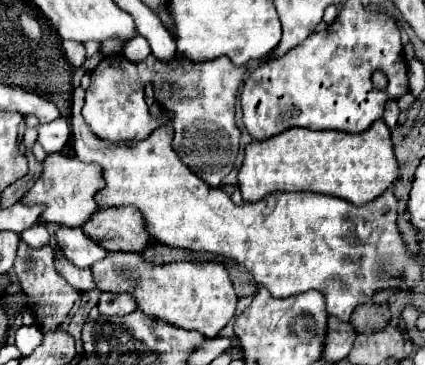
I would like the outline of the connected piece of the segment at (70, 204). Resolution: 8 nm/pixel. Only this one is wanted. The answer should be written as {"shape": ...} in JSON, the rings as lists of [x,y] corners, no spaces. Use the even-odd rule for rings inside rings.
{"shape":[[[48,154],[44,160],[44,174],[36,180],[36,184],[30,188],[30,192],[22,198],[24,204],[34,206],[34,204],[44,204],[46,210],[42,212],[40,222],[44,224],[58,224],[58,226],[82,226],[100,206],[96,204],[94,196],[104,188],[104,176],[102,176],[102,168],[98,164],[86,164],[80,162],[78,158],[70,158],[64,154]]]}

